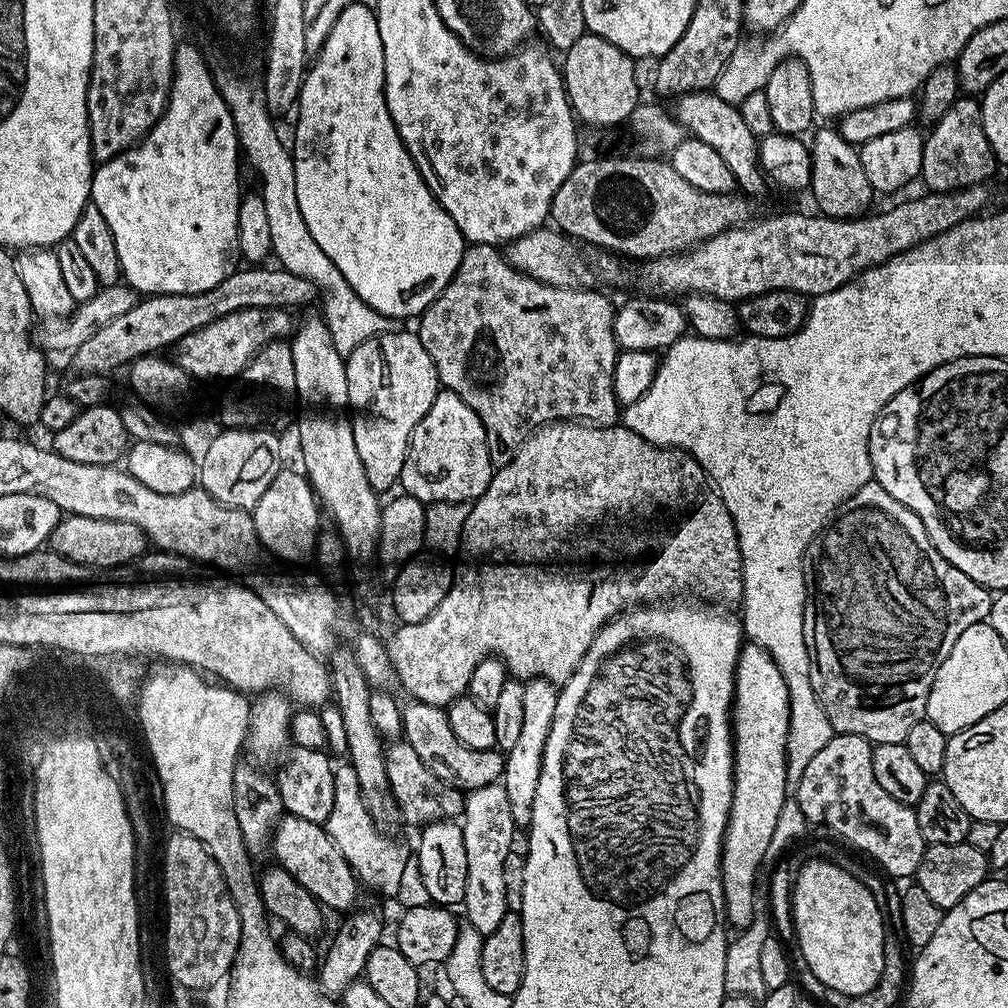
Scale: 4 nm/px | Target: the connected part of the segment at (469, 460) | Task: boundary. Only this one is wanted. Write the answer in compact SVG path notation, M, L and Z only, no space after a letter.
M447 390L437 392L422 422L414 426L399 487L426 506L438 502L474 502L490 486L493 471L486 450L486 430L478 414L458 394Z

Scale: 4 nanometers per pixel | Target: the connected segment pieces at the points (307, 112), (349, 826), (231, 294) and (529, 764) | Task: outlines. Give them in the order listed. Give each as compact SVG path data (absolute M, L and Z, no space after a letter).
M353 2L350 6L346 6L346 10L342 10L342 14L338 14L338 22L334 22L324 45L319 52L315 53L313 60L316 61L313 64L311 61L310 67L305 71L304 84L300 88L298 101L300 117L296 120L296 137L290 140L296 193L298 194L298 210L302 210L302 218L306 222L310 234L314 234L314 242L318 242L318 246L322 246L326 258L330 258L330 262L334 262L334 266L338 266L338 270L342 270L342 278L346 278L346 282L352 287L354 294L358 294L358 298L362 298L362 302L366 302L366 306L378 310L378 314L387 316L419 317L420 313L432 305L434 298L438 298L438 294L442 294L442 290L458 270L466 241L458 230L458 226L454 226L454 218L450 218L450 214L446 214L446 210L436 201L434 194L426 186L418 166L410 158L410 154L390 118L390 110L386 106L384 97L382 34L378 34L375 11L369 5L367 8L360 2Z
M340 762L334 768L334 806L330 806L330 818L326 825L329 838L352 868L357 881L384 896L399 897L402 886L402 874L406 871L409 853L404 853L400 844L387 840L373 820L358 786L358 776L354 774L351 762Z
M244 266L244 269L234 270L218 286L210 290L202 290L198 294L162 294L161 296L145 295L137 299L134 310L126 310L119 318L114 318L102 330L90 334L87 342L82 342L75 352L71 353L70 360L77 373L80 374L109 374L115 368L123 369L132 361L163 353L163 348L171 349L179 340L186 338L186 334L194 334L194 330L202 330L202 326L208 326L210 322L216 322L218 318L226 318L226 314L234 314L238 310L247 308L286 308L297 310L302 304L308 304L312 299L317 299L318 289L314 282L310 282L301 276L295 276L292 272L287 272L285 268L279 266Z
M529 680L524 684L522 694L522 731L517 742L504 756L504 774L502 783L506 790L506 798L510 804L510 814L517 829L527 829L532 817L534 790L538 788L538 778L542 768L542 754L546 738L550 732L550 722L554 718L557 687L548 680Z

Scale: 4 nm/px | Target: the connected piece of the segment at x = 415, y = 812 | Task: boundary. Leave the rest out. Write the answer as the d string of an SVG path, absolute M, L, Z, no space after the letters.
M407 742L389 744L383 749L386 778L401 821L423 826L433 824L435 820L450 820L463 813L466 796L461 789L453 788L451 784L445 784L443 780L430 774L430 770L422 766L422 758L414 754L414 750Z

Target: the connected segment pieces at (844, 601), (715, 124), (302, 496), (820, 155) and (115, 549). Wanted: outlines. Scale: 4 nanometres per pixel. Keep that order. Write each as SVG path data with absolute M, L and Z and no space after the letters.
M875 482L862 486L855 494L840 505L834 513L834 518L821 528L819 534L812 539L806 553L806 602L804 603L804 637L806 650L810 654L810 686L814 686L814 694L830 722L833 733L854 734L866 738L869 744L875 746L882 742L904 743L906 734L914 727L914 722L925 719L928 714L928 699L934 678L946 662L950 650L954 650L954 642L962 638L962 630L970 630L970 626L983 624L987 621L994 596L989 589L984 588L974 578L966 578L958 566L950 566L942 554L930 542L926 534L926 526L898 498L890 498L886 490Z
M712 90L688 92L684 96L677 96L674 104L674 116L680 121L685 133L689 137L706 142L706 146L710 146L725 160L726 166L736 179L736 188L752 198L762 195L766 177L758 159L758 137L746 126L746 122L742 122L739 107L718 98Z
M288 466L281 467L274 482L270 482L270 487L266 489L266 494L258 498L251 514L254 530L258 530L258 538L277 561L304 560L311 552L313 555L317 551L318 537L322 532L319 522L322 512L316 493L312 491L312 486L303 471L295 472Z
M835 127L815 129L816 137L810 140L812 154L812 182L810 193L816 199L821 213L833 220L856 218L868 203L874 199L870 182L866 182L866 174L862 170L862 162L857 145L846 142Z
M65 515L58 522L58 526L54 526L47 547L62 559L81 564L83 568L115 570L135 564L149 551L150 541L142 529L134 526L134 522L114 522L106 518Z

